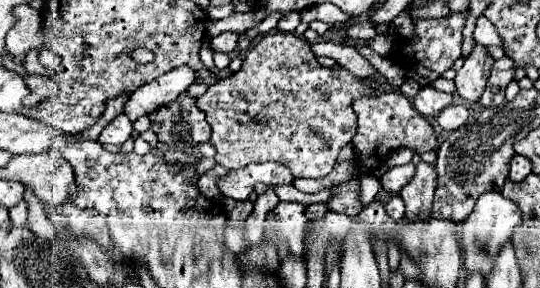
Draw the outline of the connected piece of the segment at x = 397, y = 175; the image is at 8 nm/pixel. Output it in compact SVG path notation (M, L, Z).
M400 165L400 167L392 167L388 169L382 177L380 177L380 185L384 191L388 193L398 193L414 175L414 165Z

